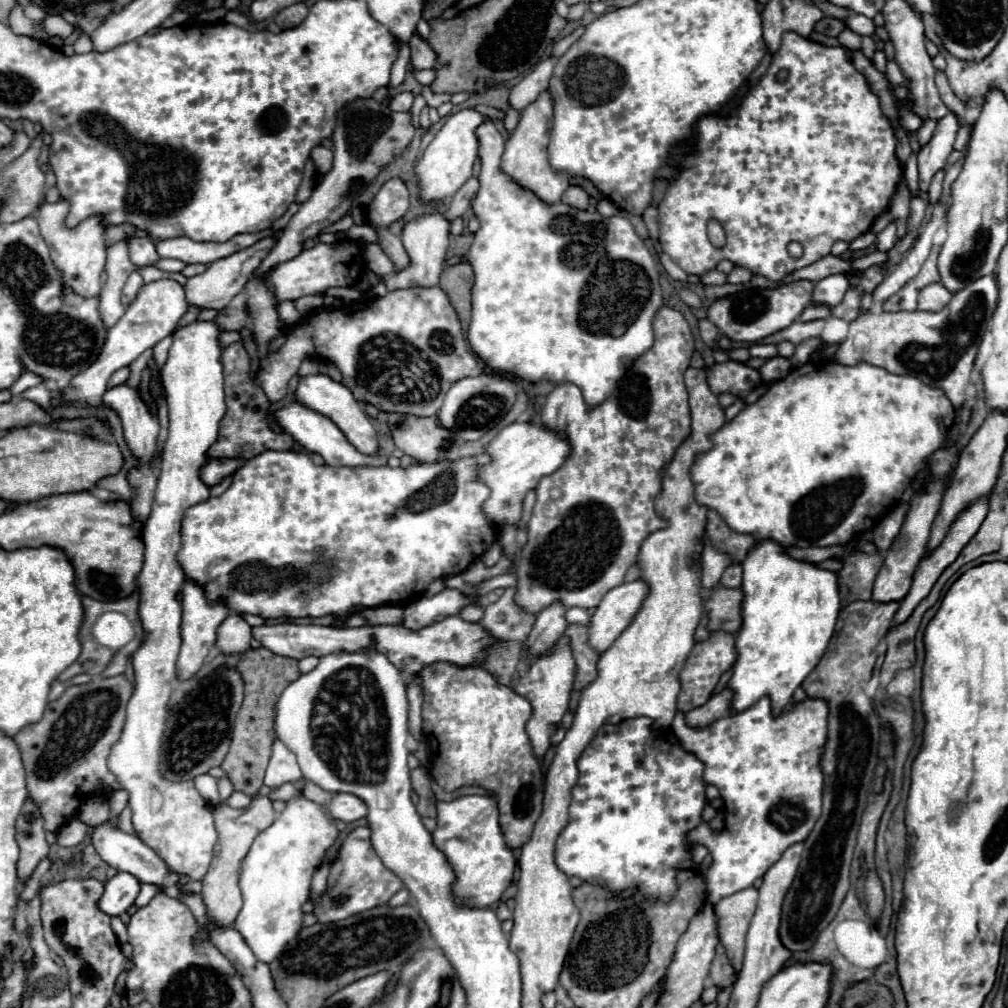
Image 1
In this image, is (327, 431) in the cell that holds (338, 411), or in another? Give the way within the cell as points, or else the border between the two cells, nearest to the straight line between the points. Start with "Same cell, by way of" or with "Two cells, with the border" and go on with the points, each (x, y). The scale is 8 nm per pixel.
Two cells, with the border (293, 399), (299, 401), (303, 406), (330, 418), (359, 452), (372, 454), (382, 447)

